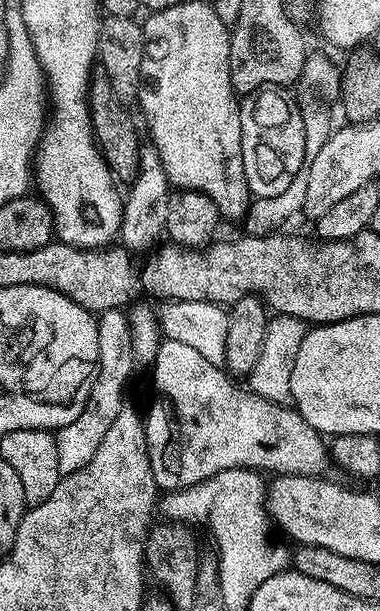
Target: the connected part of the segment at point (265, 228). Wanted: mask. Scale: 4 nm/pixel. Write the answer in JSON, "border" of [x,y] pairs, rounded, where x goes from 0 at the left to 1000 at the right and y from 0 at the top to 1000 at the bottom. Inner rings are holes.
{"border":[[[808,92],[800,103],[800,116],[784,124],[779,147],[779,170],[795,190],[795,216],[800,218],[800,254],[803,268],[779,282],[768,300],[758,301],[737,319],[716,324],[668,322],[658,337],[647,340],[647,354],[634,357],[632,368],[639,368],[650,388],[711,388],[718,381],[750,376],[753,367],[774,354],[797,347],[803,326],[808,324],[813,270],[829,265],[842,241],[861,234],[863,227],[884,213],[879,196],[895,191],[900,115],[889,106],[879,108],[858,93]]]}

